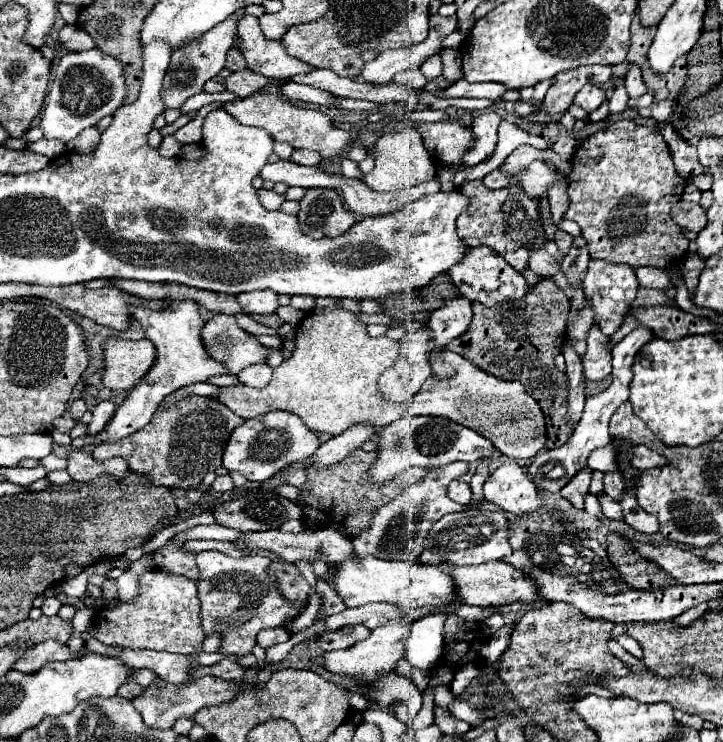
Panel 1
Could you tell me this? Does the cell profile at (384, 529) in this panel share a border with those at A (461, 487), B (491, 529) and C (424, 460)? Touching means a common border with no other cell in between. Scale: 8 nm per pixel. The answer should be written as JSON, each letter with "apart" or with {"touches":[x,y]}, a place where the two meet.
{"A":{"touches":[448,488]},"B":{"touches":[431,527]},"C":{"touches":[451,462]}}

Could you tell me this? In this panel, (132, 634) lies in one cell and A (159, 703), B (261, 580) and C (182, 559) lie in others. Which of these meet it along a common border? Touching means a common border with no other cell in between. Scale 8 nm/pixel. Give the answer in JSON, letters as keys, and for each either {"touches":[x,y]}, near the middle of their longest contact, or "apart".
{"A":"apart","B":{"touches":[199,607]},"C":{"touches":[174,573]}}

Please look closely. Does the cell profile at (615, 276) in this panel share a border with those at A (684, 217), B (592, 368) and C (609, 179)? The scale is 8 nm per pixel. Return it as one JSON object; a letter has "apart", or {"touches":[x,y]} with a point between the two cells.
{"A":"apart","B":{"touches":[601,329]},"C":{"touches":[614,262]}}

